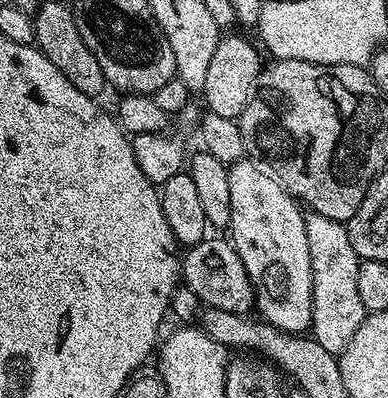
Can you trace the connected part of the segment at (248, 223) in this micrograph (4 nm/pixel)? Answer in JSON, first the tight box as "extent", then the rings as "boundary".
{"extent":[228,159,312,334],"boundary":[[[243,159],[229,166],[228,199],[232,199],[232,219],[228,226],[228,237],[244,263],[244,271],[248,271],[248,279],[254,288],[257,316],[283,333],[305,334],[312,319],[312,263],[308,255],[306,218],[299,202],[254,159]]]}

